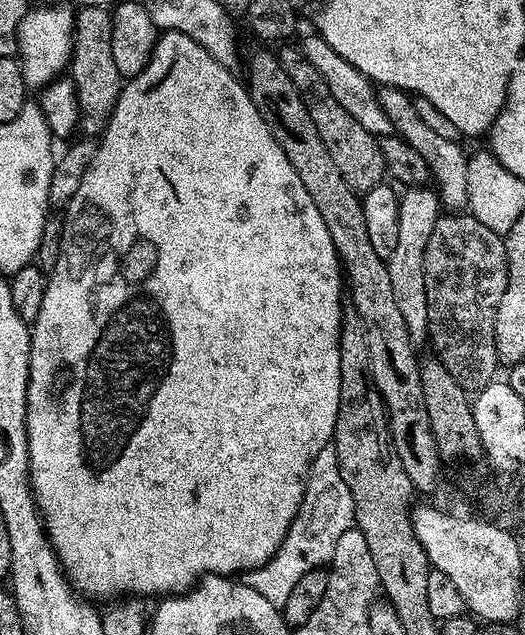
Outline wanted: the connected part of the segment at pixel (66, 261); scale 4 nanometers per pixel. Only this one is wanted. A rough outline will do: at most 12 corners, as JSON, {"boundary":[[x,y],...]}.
{"boundary":[[159,35],[65,205],[30,488],[81,595],[264,566],[344,271]]}

